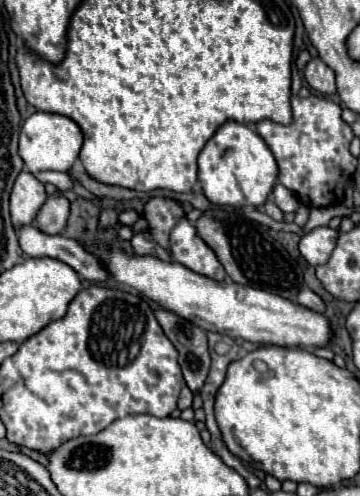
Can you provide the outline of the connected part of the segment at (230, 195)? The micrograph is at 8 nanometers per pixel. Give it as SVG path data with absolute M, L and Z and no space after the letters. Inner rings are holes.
M235 120L219 126L199 154L199 182L205 196L221 206L261 206L277 182L277 162L263 138Z

